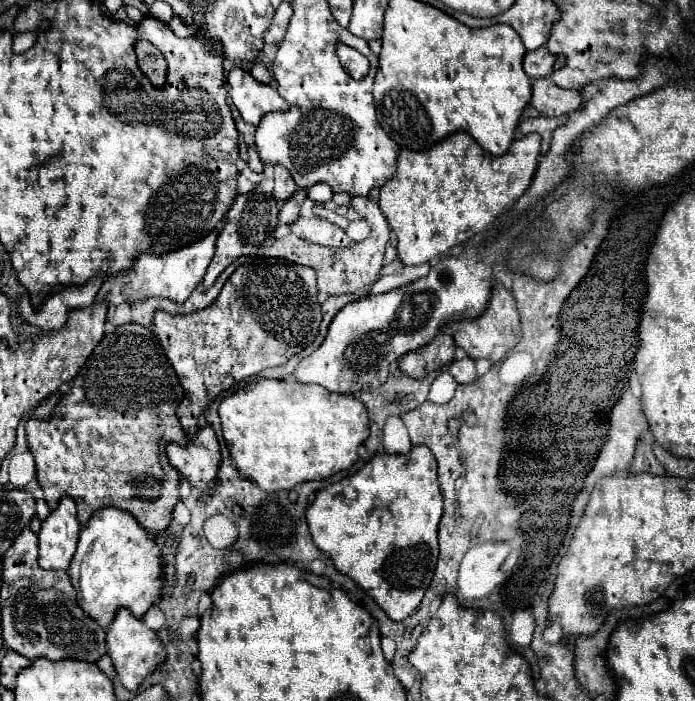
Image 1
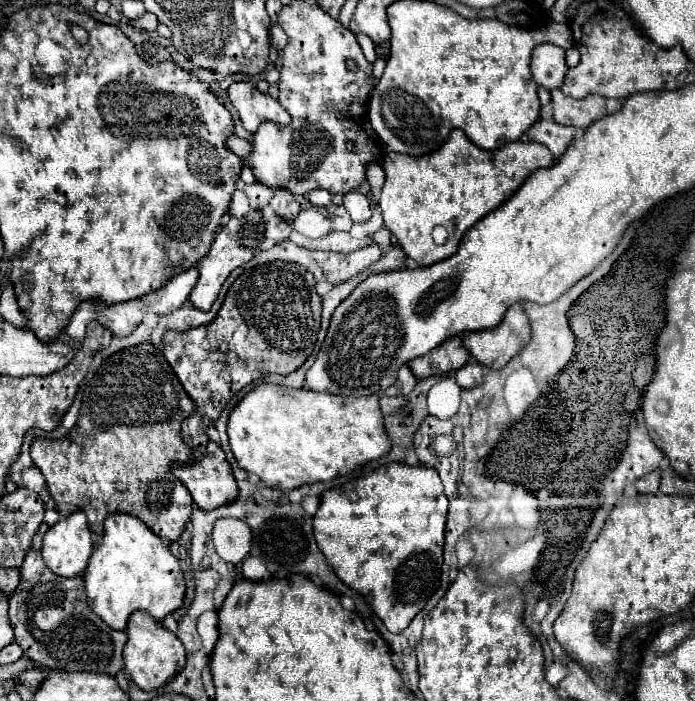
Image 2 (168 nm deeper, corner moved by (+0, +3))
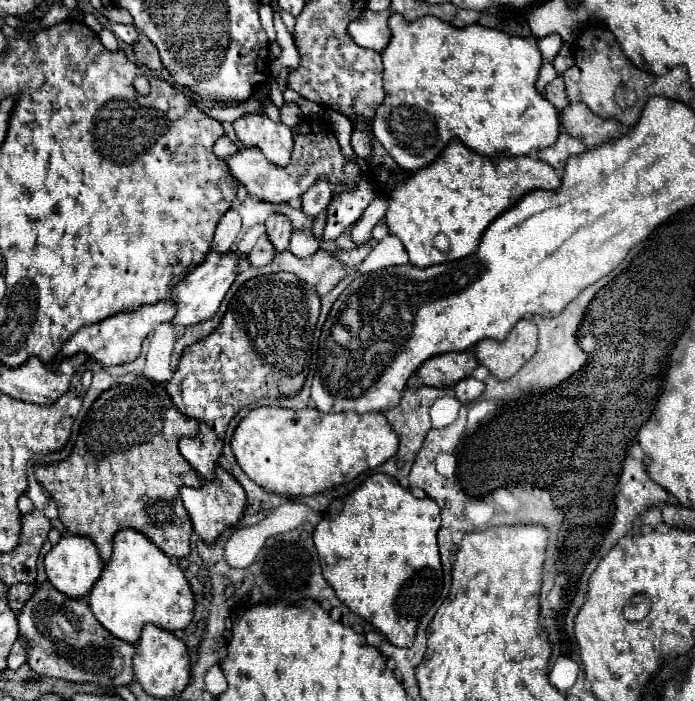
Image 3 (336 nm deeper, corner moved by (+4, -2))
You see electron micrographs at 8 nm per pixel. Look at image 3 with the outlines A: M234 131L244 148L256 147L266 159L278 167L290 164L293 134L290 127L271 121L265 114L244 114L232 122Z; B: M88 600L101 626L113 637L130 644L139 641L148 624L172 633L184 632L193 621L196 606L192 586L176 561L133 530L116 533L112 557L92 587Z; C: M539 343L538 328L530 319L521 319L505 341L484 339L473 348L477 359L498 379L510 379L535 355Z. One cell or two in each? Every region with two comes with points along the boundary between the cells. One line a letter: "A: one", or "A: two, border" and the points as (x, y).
A: one
B: one
C: one

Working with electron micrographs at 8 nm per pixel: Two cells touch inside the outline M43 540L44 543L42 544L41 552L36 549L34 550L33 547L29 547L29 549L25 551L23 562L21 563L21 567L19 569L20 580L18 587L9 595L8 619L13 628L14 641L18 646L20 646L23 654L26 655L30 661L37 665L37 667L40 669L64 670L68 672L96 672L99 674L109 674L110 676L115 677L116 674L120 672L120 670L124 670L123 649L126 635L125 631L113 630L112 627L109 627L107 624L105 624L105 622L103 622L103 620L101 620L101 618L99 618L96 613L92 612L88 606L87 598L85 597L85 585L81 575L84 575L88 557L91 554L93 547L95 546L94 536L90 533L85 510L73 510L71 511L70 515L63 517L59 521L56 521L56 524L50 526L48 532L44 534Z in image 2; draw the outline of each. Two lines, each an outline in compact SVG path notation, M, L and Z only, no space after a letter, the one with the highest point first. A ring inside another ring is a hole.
M73 510L56 521L43 540L41 556L52 573L68 578L84 575L88 557L95 546L85 510Z
M29 547L19 569L20 580L16 590L9 595L8 619L14 632L14 641L33 664L43 670L84 671L116 676L124 670L123 649L125 631L113 630L88 606L85 585L81 576L63 577L45 566L41 552Z

